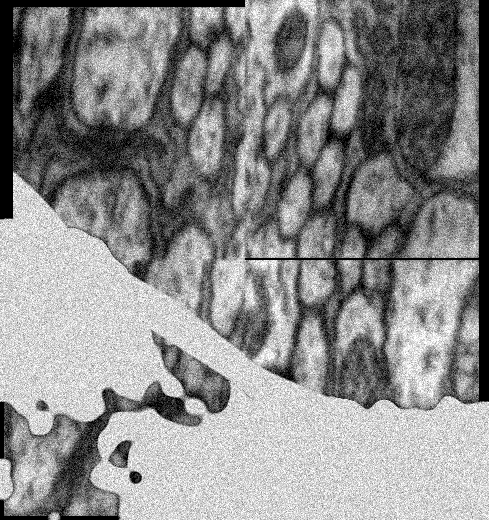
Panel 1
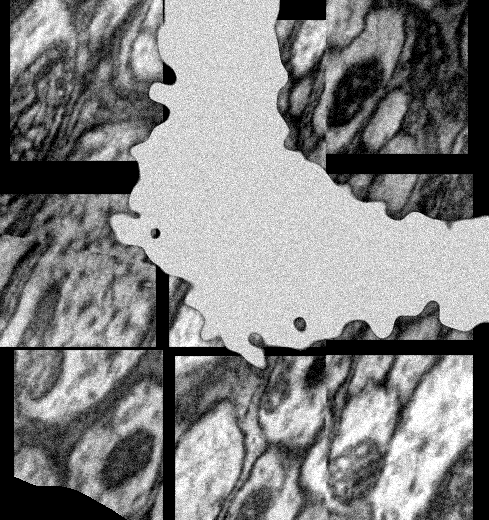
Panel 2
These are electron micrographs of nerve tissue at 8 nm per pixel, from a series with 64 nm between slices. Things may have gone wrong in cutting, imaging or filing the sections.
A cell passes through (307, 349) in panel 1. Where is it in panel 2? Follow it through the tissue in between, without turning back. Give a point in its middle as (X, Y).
(324, 462)

